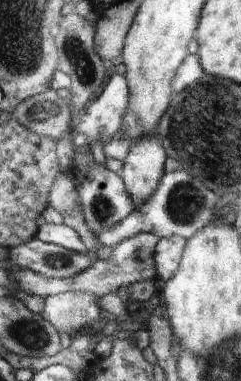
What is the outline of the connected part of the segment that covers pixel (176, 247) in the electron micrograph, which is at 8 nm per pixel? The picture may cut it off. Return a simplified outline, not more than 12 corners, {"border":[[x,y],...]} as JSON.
{"border":[[159,238],[155,253],[160,279],[168,281],[182,263],[187,240]]}

